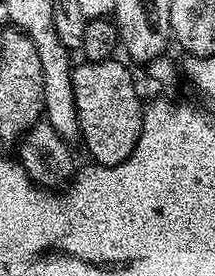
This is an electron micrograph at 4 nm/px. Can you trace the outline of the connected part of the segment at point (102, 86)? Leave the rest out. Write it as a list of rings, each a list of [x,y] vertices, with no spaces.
[[[82,61],[73,68],[73,91],[81,129],[80,141],[85,142],[90,156],[93,157],[90,159],[99,166],[114,166],[125,162],[141,139],[143,101],[137,95],[133,74],[128,70],[130,67],[124,61],[117,61]]]

